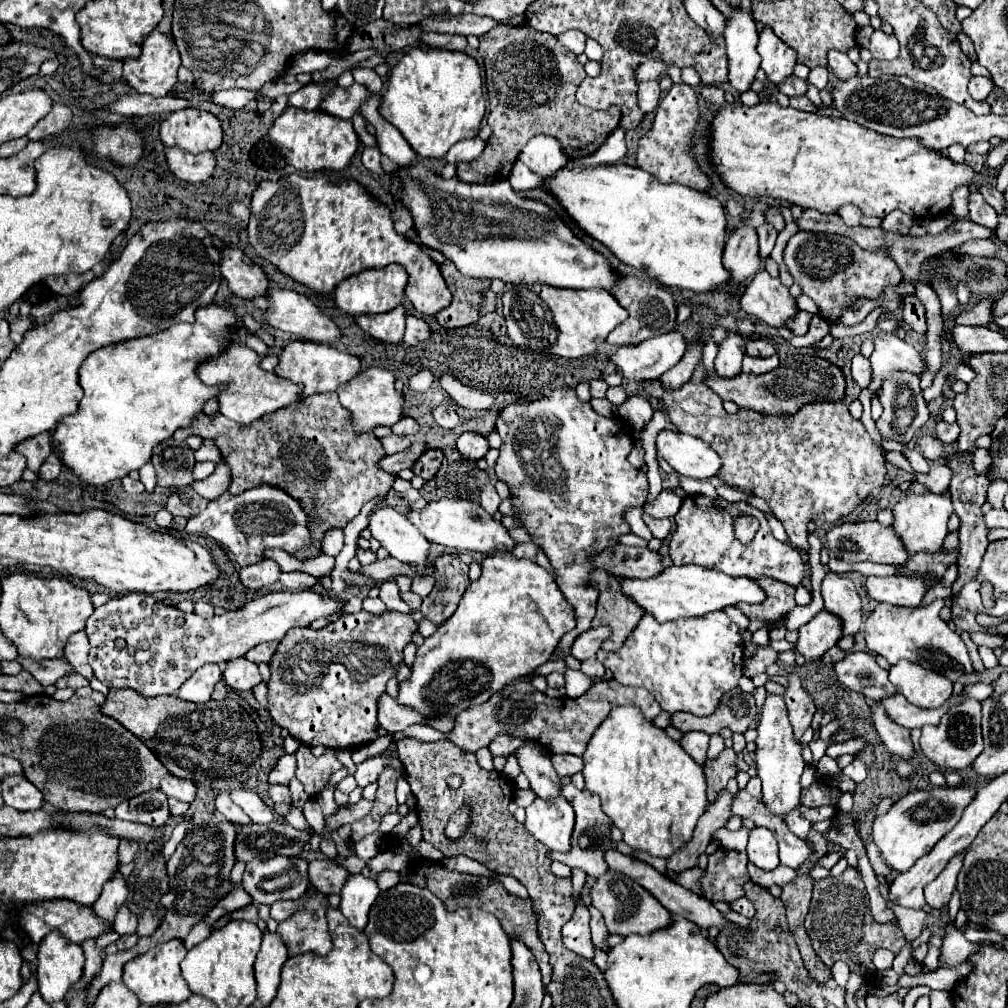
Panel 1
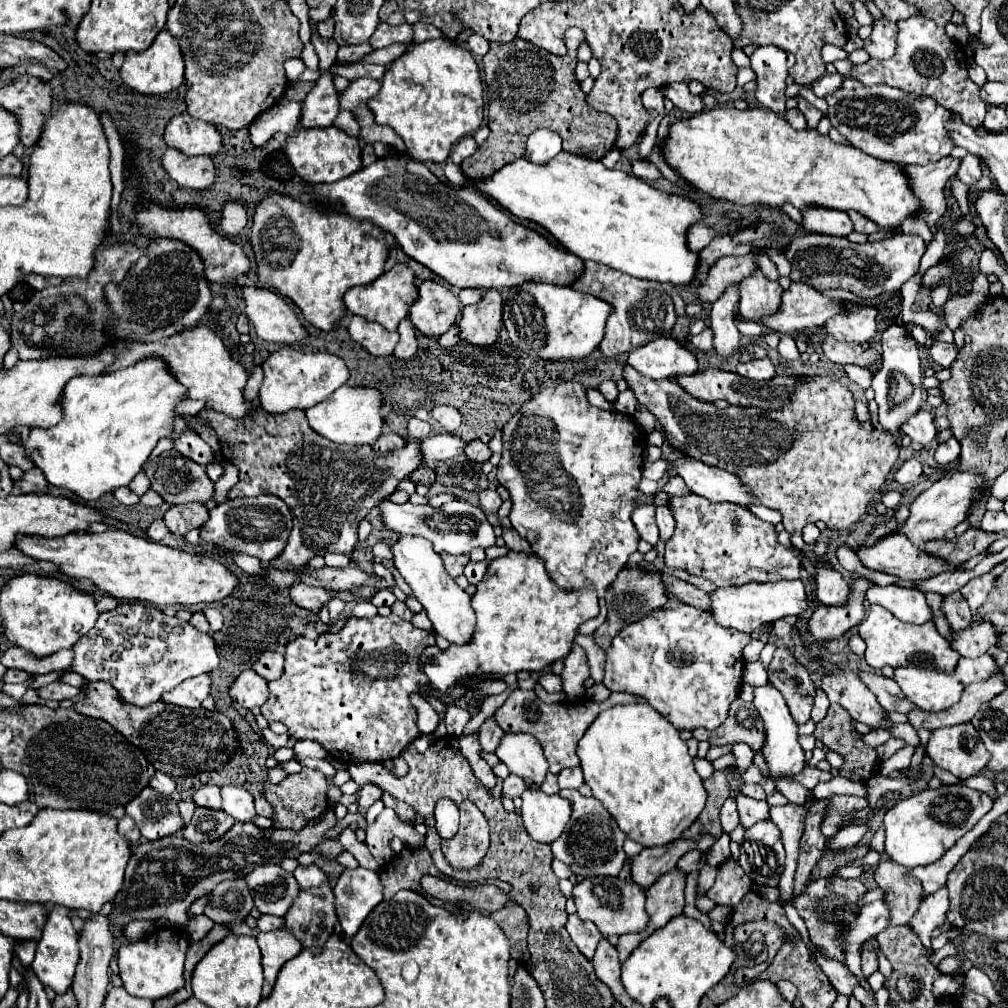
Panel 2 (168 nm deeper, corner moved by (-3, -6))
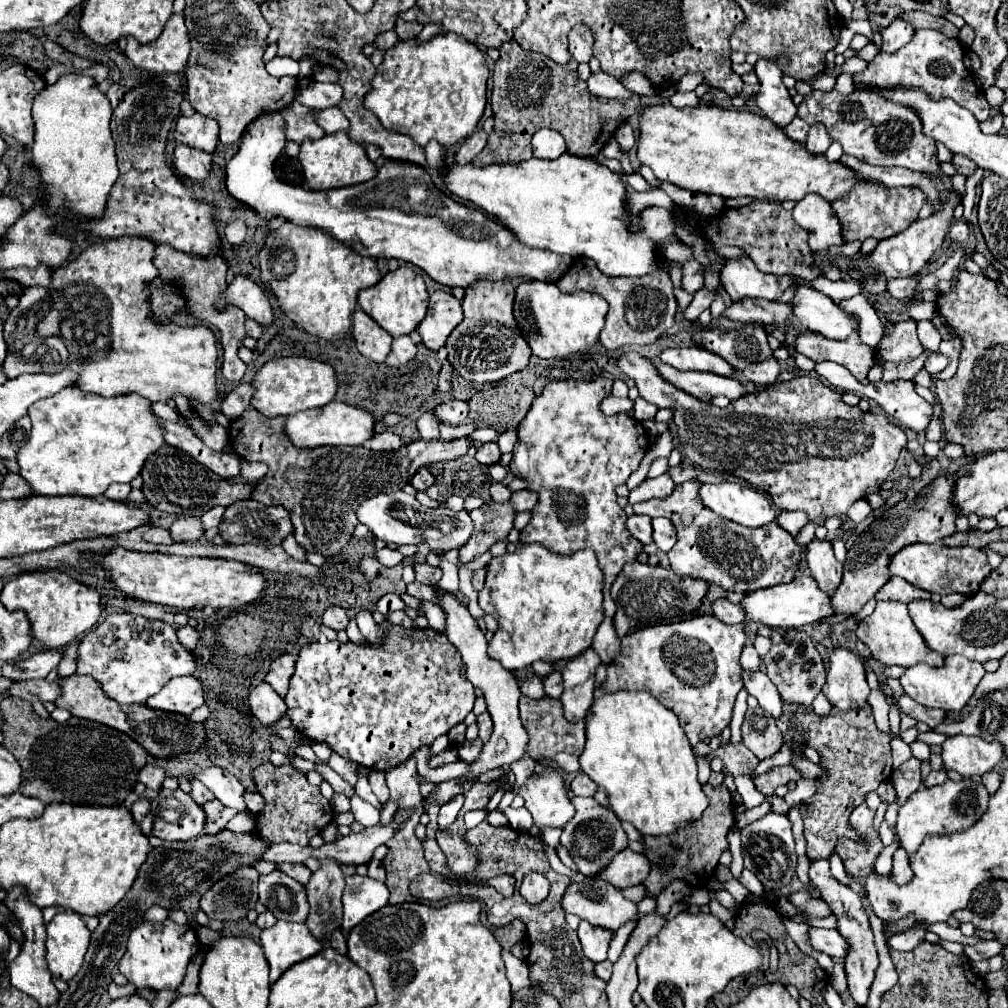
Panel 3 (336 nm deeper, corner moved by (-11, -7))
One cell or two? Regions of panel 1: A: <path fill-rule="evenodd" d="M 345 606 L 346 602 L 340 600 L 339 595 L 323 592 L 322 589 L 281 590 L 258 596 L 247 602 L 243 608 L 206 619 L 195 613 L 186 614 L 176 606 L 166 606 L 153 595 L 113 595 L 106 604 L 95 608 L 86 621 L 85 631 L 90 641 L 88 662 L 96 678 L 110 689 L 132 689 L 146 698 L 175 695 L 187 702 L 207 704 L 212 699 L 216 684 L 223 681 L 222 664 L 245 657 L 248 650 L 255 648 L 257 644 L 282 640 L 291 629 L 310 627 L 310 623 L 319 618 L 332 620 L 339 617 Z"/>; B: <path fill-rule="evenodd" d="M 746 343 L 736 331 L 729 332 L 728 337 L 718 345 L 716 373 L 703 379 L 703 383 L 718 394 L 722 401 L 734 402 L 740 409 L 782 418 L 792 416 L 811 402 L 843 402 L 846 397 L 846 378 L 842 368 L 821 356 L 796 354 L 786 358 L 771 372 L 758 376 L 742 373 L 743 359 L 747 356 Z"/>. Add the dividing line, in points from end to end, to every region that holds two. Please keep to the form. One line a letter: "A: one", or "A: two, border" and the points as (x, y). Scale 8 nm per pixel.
A: two, border (221, 665), (212, 662), (202, 664), (176, 690), (175, 695)
B: two, border (741, 373), (734, 378), (721, 378), (715, 374)

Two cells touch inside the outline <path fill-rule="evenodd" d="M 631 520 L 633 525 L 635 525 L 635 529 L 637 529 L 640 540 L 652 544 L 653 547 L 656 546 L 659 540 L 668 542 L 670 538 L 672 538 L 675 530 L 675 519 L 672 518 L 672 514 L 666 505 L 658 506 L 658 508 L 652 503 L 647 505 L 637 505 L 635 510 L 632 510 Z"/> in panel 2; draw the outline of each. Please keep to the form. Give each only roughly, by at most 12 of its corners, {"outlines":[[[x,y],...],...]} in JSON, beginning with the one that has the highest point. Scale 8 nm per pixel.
{"outlines":[[[654,504],[637,505],[631,520],[640,540],[659,541]],[[668,506],[655,509],[659,540],[668,542],[675,530],[675,519]]]}

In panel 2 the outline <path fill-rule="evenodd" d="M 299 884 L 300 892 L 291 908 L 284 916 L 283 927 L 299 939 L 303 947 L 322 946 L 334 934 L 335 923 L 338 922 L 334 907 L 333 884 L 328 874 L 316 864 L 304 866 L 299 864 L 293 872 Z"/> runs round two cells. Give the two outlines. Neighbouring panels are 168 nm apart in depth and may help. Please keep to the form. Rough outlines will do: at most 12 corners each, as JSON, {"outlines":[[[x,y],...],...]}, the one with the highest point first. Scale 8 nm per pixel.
{"outlines":[[[299,864],[293,877],[299,889],[331,882],[328,874],[316,864]],[[333,884],[300,889],[283,927],[322,946],[338,922]]]}

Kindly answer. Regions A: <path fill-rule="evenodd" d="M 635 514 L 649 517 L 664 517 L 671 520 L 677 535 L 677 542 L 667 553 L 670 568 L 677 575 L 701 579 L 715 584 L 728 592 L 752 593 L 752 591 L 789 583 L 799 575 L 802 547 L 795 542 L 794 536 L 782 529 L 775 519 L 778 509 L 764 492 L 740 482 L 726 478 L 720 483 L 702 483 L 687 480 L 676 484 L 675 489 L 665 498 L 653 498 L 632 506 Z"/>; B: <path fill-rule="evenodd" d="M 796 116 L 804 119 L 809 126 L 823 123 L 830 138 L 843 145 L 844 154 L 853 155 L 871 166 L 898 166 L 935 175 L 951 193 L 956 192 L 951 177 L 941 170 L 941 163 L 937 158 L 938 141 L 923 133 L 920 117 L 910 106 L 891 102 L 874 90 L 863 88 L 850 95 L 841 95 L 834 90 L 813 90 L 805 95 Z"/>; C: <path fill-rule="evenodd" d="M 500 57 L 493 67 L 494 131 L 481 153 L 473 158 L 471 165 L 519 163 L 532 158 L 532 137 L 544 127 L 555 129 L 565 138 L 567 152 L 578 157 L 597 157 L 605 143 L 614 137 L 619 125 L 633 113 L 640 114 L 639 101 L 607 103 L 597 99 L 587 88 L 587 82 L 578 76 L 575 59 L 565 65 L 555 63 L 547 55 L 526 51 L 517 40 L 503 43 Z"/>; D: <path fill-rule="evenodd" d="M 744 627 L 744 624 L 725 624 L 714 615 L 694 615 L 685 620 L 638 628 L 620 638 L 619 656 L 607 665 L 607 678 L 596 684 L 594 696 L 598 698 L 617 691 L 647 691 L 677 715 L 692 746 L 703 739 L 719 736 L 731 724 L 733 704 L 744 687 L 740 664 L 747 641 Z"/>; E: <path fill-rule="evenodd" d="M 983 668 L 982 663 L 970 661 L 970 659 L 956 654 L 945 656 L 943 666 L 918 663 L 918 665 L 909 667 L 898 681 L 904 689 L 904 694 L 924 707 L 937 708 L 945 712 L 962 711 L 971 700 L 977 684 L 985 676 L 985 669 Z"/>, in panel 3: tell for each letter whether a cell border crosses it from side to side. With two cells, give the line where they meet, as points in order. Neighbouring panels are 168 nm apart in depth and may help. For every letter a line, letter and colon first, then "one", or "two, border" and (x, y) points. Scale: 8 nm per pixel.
A: two, border (702, 483), (697, 490), (699, 497), (717, 514), (744, 526), (774, 522)
B: one
C: one
D: one
E: one

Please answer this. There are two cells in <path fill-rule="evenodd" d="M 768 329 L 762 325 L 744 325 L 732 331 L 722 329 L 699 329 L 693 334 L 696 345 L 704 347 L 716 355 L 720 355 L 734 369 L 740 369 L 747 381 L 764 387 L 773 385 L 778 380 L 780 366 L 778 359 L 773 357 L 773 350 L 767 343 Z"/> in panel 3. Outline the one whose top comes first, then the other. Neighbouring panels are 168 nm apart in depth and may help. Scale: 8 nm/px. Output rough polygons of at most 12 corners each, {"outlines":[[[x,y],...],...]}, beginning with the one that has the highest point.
{"outlines":[[[699,329],[696,345],[734,369],[773,357],[768,329]],[[778,359],[753,363],[742,372],[747,381],[764,387],[778,380]]]}

